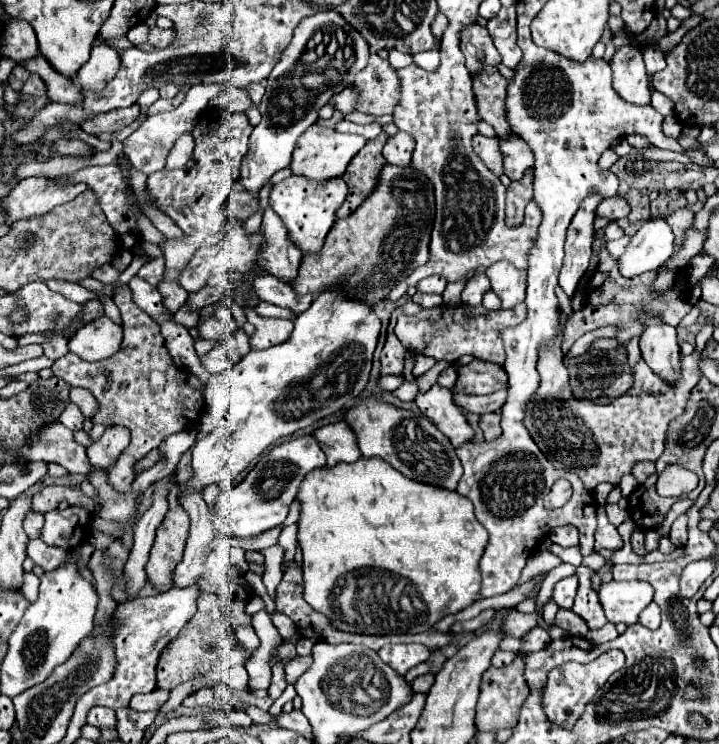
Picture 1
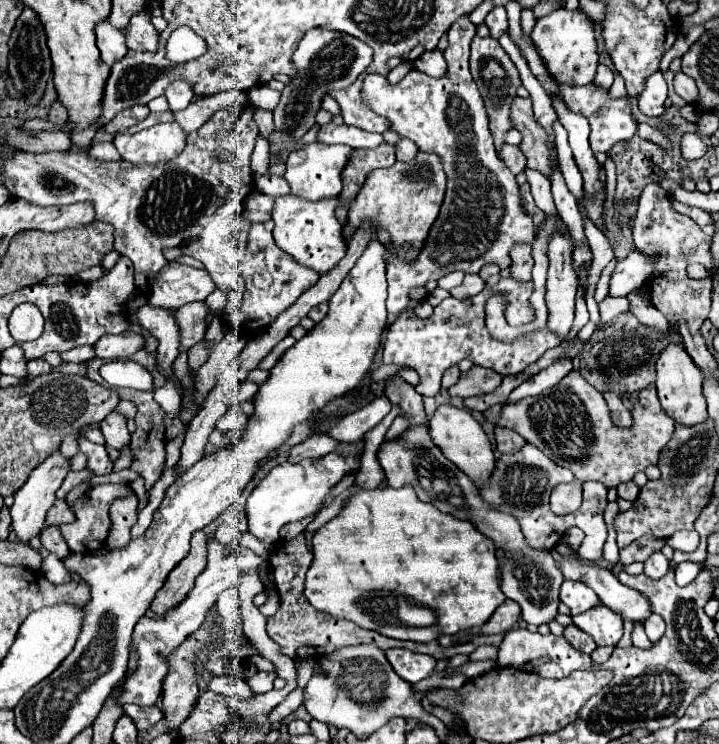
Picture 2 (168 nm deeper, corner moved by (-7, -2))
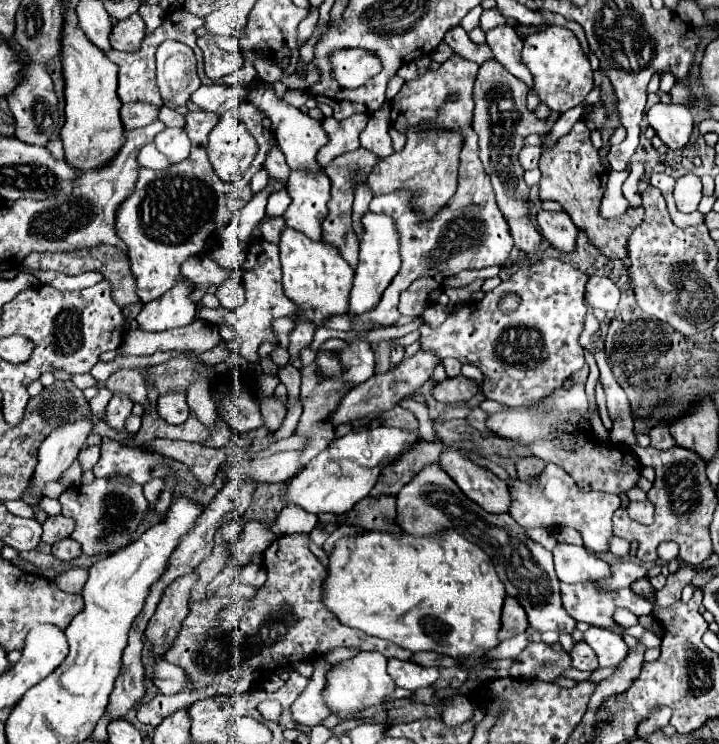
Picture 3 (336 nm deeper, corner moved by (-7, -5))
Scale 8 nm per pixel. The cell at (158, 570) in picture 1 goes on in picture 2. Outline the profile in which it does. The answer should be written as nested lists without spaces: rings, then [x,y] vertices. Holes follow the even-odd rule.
[[[195,531],[191,537],[191,549],[187,557],[167,575],[165,585],[157,591],[151,609],[161,615],[165,609],[171,609],[171,605],[177,605],[189,589],[193,589],[193,581],[201,569],[205,569],[205,557],[207,557],[207,535],[205,531]]]

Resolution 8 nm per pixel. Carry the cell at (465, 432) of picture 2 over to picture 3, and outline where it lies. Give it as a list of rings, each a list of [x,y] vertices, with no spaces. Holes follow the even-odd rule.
[[[455,448],[443,452],[439,464],[465,492],[465,496],[471,498],[475,504],[479,504],[485,512],[489,514],[509,512],[511,506],[509,486],[501,482],[493,472],[467,460]]]

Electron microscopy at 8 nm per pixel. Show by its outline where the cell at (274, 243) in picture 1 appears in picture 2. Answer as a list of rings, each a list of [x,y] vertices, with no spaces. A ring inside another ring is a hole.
[[[273,221],[251,225],[247,255],[243,261],[241,275],[245,279],[245,297],[241,315],[245,317],[245,325],[253,331],[273,323],[279,313],[289,309],[299,299],[299,295],[303,295],[319,279],[319,275],[313,269],[303,267],[293,257],[277,249],[277,243],[273,241]]]

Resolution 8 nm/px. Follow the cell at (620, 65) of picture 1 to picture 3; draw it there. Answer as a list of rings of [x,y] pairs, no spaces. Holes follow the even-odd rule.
[[[657,102],[655,106],[649,108],[647,118],[649,126],[655,130],[655,134],[669,150],[681,150],[689,144],[695,122],[687,108],[681,108],[677,104]]]

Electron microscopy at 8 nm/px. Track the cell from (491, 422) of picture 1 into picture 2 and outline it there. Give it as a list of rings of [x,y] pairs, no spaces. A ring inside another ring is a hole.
[[[495,427],[495,439],[497,439],[499,453],[513,453],[525,443],[517,431],[505,427]]]

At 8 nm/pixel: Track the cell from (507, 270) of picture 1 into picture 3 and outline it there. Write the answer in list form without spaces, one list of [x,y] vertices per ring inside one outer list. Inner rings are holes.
[[[489,60],[479,66],[479,74],[473,88],[475,112],[473,112],[473,130],[479,136],[479,158],[483,162],[485,172],[491,178],[497,206],[509,222],[515,246],[533,256],[541,248],[541,234],[537,226],[531,222],[531,206],[529,206],[529,186],[523,180],[523,166],[517,160],[517,152],[523,148],[523,140],[529,134],[549,134],[553,124],[559,120],[559,114],[549,114],[547,120],[539,120],[533,112],[527,110],[527,94],[529,88],[517,80],[513,74],[505,72],[497,60]]]

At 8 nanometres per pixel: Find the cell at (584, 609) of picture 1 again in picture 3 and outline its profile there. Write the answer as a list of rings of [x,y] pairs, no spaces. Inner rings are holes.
[[[595,626],[585,632],[585,642],[599,656],[599,666],[601,668],[617,666],[627,656],[627,652],[629,652],[627,644],[621,640],[619,634],[613,634],[609,630],[595,628]]]

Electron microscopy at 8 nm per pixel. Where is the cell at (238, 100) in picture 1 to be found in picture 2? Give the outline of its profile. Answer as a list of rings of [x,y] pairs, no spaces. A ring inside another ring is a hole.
[[[253,107],[253,119],[255,119],[261,135],[263,137],[269,137],[269,129],[273,129],[273,113],[267,111],[267,109]]]

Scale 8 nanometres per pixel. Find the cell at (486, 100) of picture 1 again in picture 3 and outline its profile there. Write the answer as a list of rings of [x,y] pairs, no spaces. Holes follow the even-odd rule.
[[[579,120],[567,136],[563,136],[551,150],[543,152],[539,160],[539,168],[543,172],[539,190],[541,200],[555,200],[563,206],[563,210],[573,218],[573,224],[577,224],[579,230],[583,230],[589,238],[589,242],[601,250],[603,256],[613,260],[625,260],[627,258],[627,236],[633,228],[633,224],[639,224],[643,220],[643,208],[629,206],[625,214],[617,218],[603,218],[599,214],[601,198],[607,188],[607,168],[599,162],[599,152],[589,140],[589,128],[583,120]]]

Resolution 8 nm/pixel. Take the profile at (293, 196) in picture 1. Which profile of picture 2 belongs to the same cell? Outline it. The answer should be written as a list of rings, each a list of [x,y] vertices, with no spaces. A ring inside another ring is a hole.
[[[289,193],[289,195],[277,197],[275,207],[273,207],[275,243],[285,253],[295,257],[295,261],[299,261],[305,267],[315,269],[319,275],[333,269],[347,251],[347,245],[345,245],[343,235],[341,235],[343,225],[335,217],[337,201],[339,201],[339,197],[327,197],[325,201],[323,199],[321,201],[307,201],[303,197]]]

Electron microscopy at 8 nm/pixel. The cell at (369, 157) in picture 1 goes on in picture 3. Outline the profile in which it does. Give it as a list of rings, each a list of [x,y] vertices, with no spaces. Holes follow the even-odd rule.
[[[359,148],[357,152],[349,152],[349,154],[343,154],[341,158],[333,160],[333,164],[329,164],[329,168],[325,168],[325,174],[329,176],[331,180],[331,200],[327,204],[329,208],[329,214],[323,222],[323,240],[331,246],[337,246],[337,250],[341,252],[341,256],[345,258],[345,262],[355,268],[357,266],[357,252],[359,252],[359,240],[357,240],[357,234],[353,232],[353,226],[351,226],[351,214],[353,214],[353,182],[351,182],[351,172],[355,168],[361,170],[363,176],[367,176],[373,168],[373,164],[377,164],[377,156],[365,148]]]

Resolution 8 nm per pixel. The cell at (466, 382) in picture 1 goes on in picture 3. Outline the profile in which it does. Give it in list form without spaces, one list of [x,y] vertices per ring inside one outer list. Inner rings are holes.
[[[457,376],[457,378],[445,378],[445,380],[437,382],[431,390],[431,396],[445,404],[457,404],[457,402],[471,400],[477,392],[479,392],[479,388],[473,380]]]

